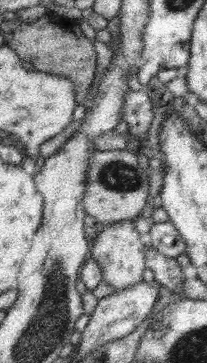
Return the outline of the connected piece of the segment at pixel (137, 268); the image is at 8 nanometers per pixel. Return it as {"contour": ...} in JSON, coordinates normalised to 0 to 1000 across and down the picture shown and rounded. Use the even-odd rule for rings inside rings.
{"contour":[[[643,603],[585,606],[585,612],[507,620],[498,636],[449,656],[435,672],[430,711],[459,716],[488,736],[493,780],[546,788],[565,802],[691,774],[691,747],[705,738],[696,727],[700,689],[705,658],[652,634]]]}

